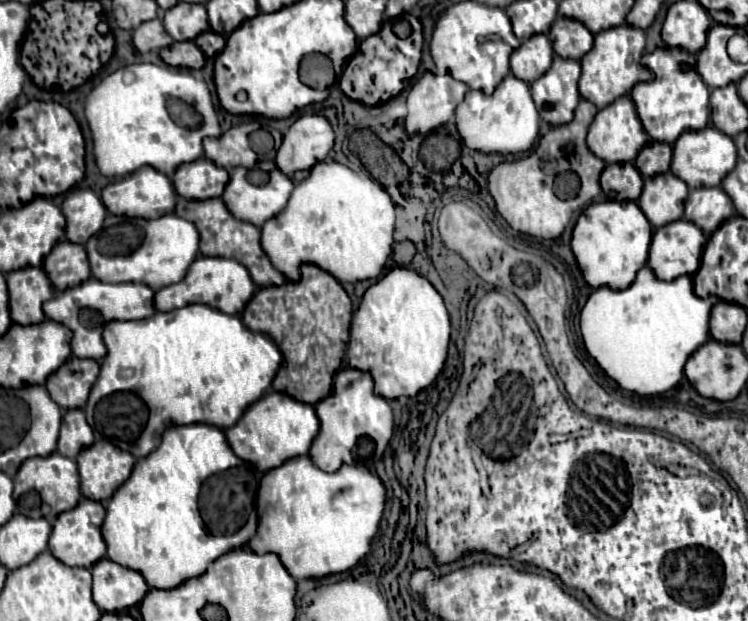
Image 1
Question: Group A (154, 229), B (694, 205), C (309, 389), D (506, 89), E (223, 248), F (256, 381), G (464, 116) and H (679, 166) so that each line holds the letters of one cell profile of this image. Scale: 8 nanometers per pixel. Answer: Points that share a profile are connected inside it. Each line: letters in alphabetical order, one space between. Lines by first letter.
A
B
C
D G
E
F
H

